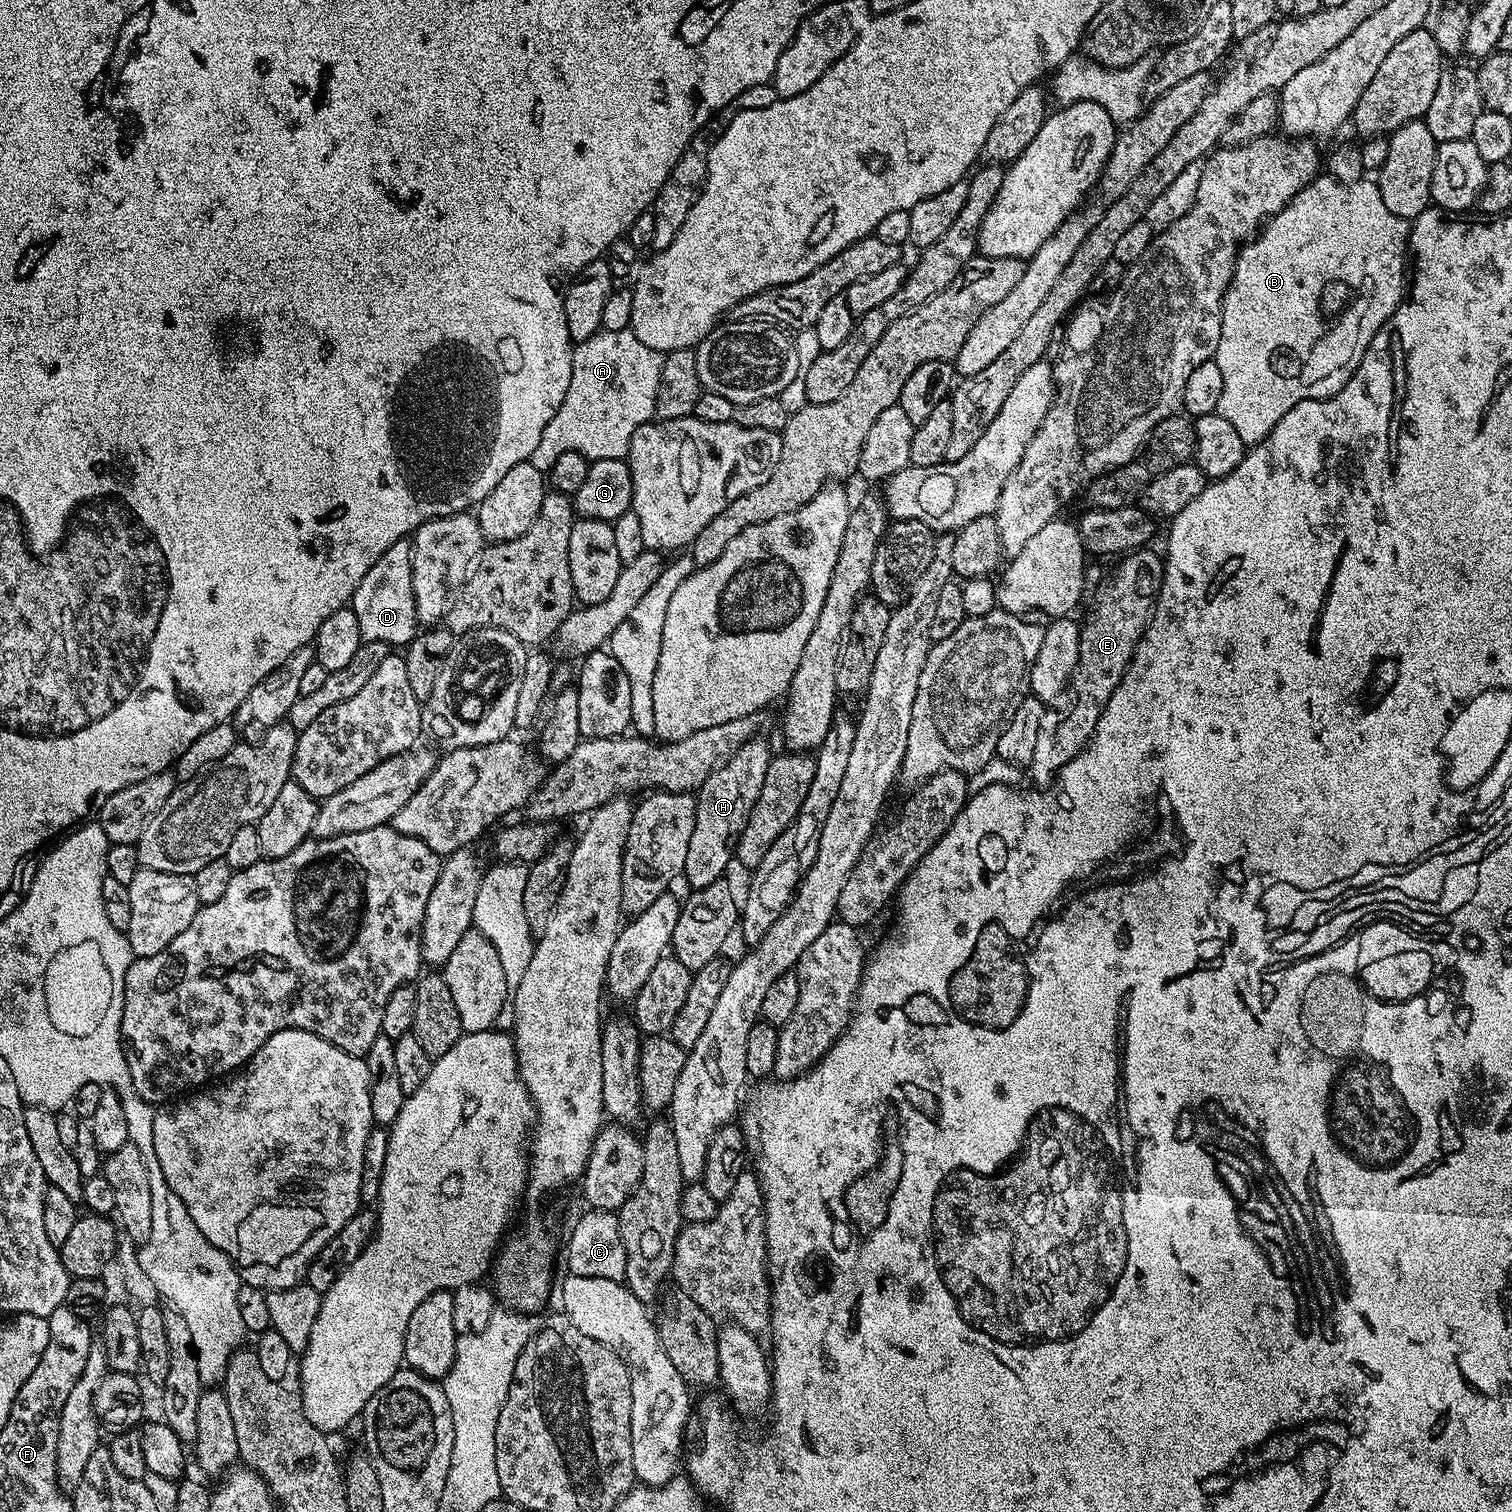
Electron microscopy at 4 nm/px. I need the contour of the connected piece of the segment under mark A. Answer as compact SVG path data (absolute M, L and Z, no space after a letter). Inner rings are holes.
M628 328L617 332L601 330L579 341L572 350L566 398L562 398L562 406L558 406L554 418L546 422L546 430L542 430L542 438L532 455L532 464L546 474L550 466L554 466L554 458L566 454L566 450L574 450L590 462L625 459L632 431L655 417L663 361L661 353L638 342Z

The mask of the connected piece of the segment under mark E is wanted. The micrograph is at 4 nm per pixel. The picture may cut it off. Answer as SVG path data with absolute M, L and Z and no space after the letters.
M1151 547L1137 548L1115 561L1116 569L1104 580L1104 585L1096 592L1096 601L1088 612L1088 617L1080 624L1080 657L1076 669L1068 680L1067 689L1062 697L1062 702L1055 706L1044 708L1042 726L1038 726L1038 739L1034 741L1034 758L1030 765L1033 785L1044 786L1057 779L1058 773L1074 759L1081 749L1092 739L1096 730L1096 723L1106 706L1110 702L1110 694L1124 677L1128 663L1140 639L1144 637L1144 629L1152 616L1152 609L1156 606L1156 595L1160 592L1162 578L1164 577L1164 561L1161 553L1151 552Z

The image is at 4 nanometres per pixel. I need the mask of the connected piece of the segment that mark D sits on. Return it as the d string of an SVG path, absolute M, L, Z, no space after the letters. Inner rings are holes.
M405 538L394 542L370 570L366 578L358 582L350 607L358 618L361 641L386 642L390 646L406 646L416 636L418 621L414 602L414 578L412 577L412 542Z

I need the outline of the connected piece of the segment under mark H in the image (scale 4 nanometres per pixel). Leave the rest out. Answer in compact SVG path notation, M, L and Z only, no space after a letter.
M753 738L747 740L747 742L734 753L734 755L728 757L723 764L719 764L718 767L712 771L710 778L706 778L706 782L702 782L702 786L695 793L696 798L696 817L694 818L694 834L690 834L690 842L686 846L686 862L684 863L684 871L682 873L683 879L688 879L689 889L695 890L698 888L705 888L714 882L715 880L721 879L725 875L724 871L728 868L728 863L733 863L734 853L736 850L736 843L738 838L742 834L742 830L746 826L746 822L750 818L750 810L754 810L754 802L758 802L758 793L762 791L762 781L766 778L766 766L770 766L772 757L774 755L773 749L768 749L768 744L761 738Z

